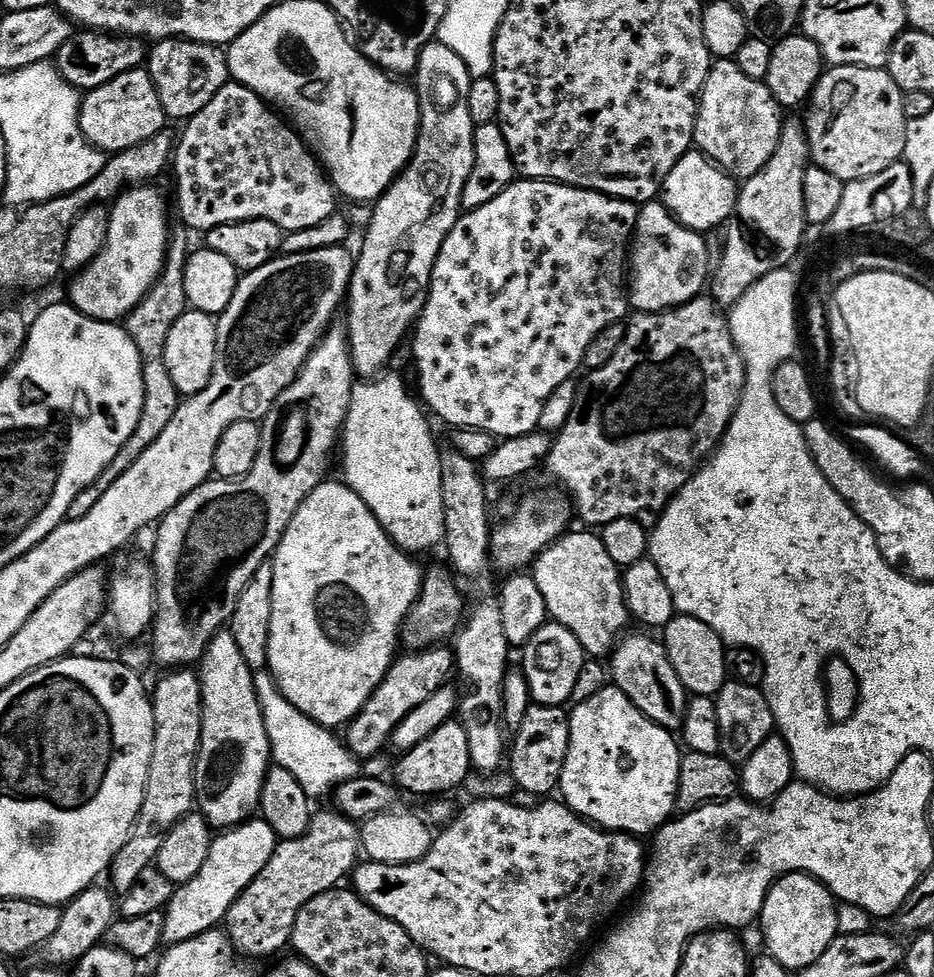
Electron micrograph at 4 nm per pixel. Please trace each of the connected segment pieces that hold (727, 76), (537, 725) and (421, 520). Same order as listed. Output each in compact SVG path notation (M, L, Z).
M720 58L712 65L712 72L700 93L700 112L696 116L697 149L701 148L717 169L723 170L733 181L747 182L764 170L772 161L780 145L781 105L767 83L747 76L739 63Z
M543 706L529 707L523 722L515 729L516 745L510 748L510 764L516 784L524 792L529 792L536 798L548 798L560 787L563 770L571 748L571 732L568 720L562 718L560 708L545 708Z
M381 375L371 382L361 383L353 391L348 421L344 424L342 433L342 480L354 490L354 494L358 494L358 498L362 498L362 502L366 502L374 518L378 518L385 534L394 541L397 548L409 554L428 552L435 544L443 545L446 540L442 452L436 449L436 440L432 437L431 426L428 425L429 417L418 403L417 397L408 393L402 377L386 375Z

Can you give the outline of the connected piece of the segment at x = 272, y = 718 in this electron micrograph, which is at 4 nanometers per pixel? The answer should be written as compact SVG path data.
M260 670L255 673L256 693L266 726L268 741L272 747L273 761L285 768L302 786L309 798L335 793L340 784L355 780L361 775L360 764L348 753L348 748L339 740L335 731L326 729L311 720L298 706L282 695L280 687L272 677L271 671Z

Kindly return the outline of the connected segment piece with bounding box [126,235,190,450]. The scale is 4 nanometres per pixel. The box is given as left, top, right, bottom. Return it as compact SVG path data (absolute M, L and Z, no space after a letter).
M173 235L168 246L164 273L160 275L147 298L126 320L128 335L132 337L134 346L138 346L140 361L144 363L142 366L142 378L144 379L142 418L130 441L131 447L133 449L136 447L136 450L149 448L160 437L162 432L170 426L170 422L182 403L180 392L174 386L174 378L170 378L170 370L166 370L164 355L166 354L166 344L170 338L170 330L189 307L184 285L184 268L188 265L189 255L190 247L188 248L187 238Z

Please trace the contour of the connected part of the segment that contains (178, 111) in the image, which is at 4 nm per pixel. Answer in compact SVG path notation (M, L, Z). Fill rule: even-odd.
M180 39L166 40L155 45L152 57L146 60L148 73L152 75L154 86L158 90L158 98L164 107L165 117L169 121L193 120L210 102L214 102L214 94L222 90L230 82L227 55L219 47L210 44L194 44ZM178 62L210 62L210 68L202 72L194 72L190 68L178 72Z

